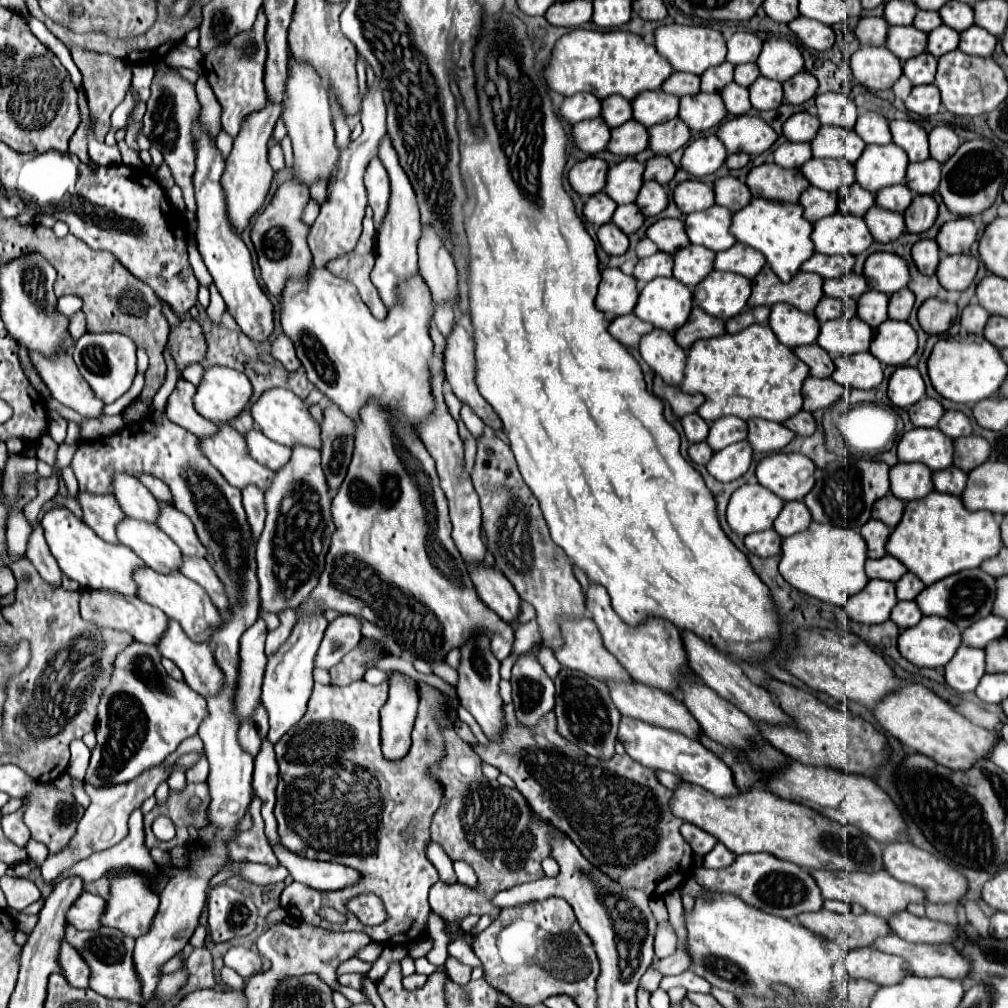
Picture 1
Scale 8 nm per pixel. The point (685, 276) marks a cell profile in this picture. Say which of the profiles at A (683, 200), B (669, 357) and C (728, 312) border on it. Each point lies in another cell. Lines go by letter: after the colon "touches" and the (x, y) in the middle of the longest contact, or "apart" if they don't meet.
A: apart
B: apart
C: touches (702, 280)

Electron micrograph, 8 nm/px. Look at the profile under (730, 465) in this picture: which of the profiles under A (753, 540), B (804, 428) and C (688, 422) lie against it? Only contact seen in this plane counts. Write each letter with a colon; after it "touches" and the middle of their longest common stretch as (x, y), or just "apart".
A: apart
B: apart
C: apart

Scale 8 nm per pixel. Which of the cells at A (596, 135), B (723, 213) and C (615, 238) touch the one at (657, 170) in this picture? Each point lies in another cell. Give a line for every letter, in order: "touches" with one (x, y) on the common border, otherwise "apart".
A: apart
B: apart
C: apart

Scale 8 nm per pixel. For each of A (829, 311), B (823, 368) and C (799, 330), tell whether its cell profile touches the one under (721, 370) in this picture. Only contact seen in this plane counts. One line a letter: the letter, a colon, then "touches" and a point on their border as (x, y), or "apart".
A: apart
B: touches (801, 360)
C: touches (777, 337)

